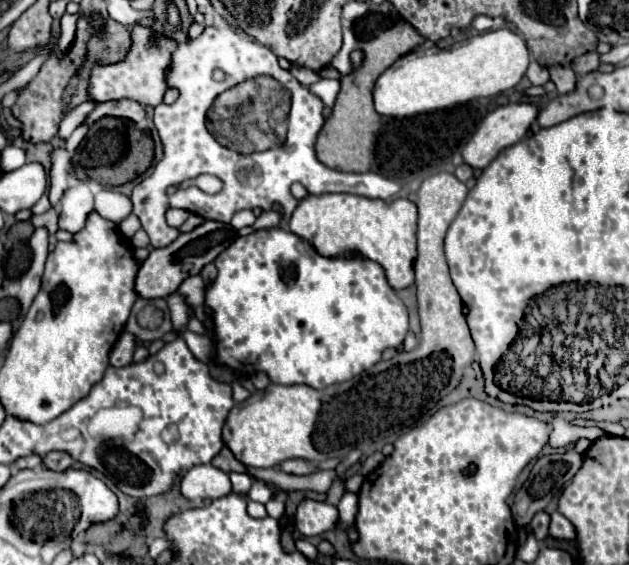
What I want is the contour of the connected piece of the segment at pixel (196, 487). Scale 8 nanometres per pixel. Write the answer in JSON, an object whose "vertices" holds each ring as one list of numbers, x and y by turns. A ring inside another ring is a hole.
{"vertices":[[213,465,191,467,181,477,181,495,187,499,221,499,229,493,229,475]]}

